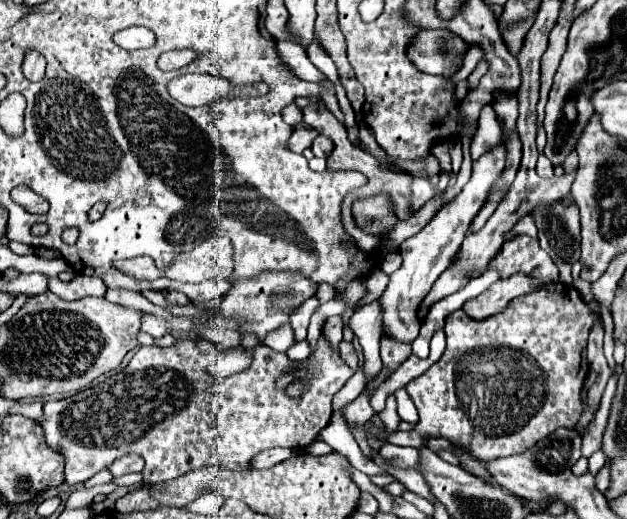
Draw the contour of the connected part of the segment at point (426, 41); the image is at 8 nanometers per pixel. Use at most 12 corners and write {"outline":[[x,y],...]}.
{"outline":[[422,29],[406,57],[422,73],[450,77],[468,43],[444,29]]}

